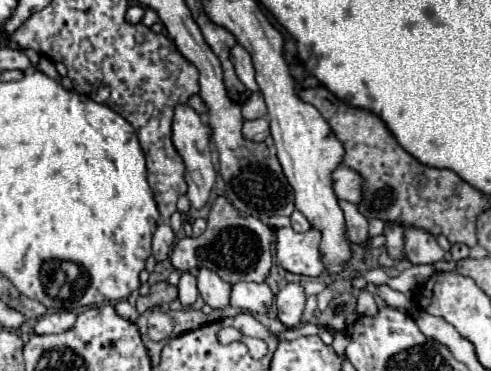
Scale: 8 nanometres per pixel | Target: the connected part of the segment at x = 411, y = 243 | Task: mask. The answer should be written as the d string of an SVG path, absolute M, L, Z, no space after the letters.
M404 225L404 253L414 265L432 265L436 261L448 261L450 253L440 249L436 237L424 229Z

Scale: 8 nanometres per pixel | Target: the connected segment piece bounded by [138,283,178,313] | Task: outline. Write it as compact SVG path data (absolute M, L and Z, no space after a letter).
M158 283L150 289L150 295L138 299L138 313L144 313L146 309L158 307L160 303L170 303L178 297L178 289L172 287L170 283Z

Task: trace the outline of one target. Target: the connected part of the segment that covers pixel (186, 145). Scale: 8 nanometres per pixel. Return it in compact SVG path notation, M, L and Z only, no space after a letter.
M176 105L174 109L174 123L172 123L172 141L174 147L178 149L178 153L182 155L184 163L186 163L186 183L188 183L188 199L192 203L194 209L202 209L212 193L212 185L218 177L216 165L212 161L212 149L210 149L210 141L212 141L212 129L208 129L208 125L200 119L200 115L188 107L188 105Z

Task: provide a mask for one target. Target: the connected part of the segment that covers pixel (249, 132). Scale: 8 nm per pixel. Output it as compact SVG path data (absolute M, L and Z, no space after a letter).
M264 117L260 119L252 119L252 121L244 121L244 129L242 129L244 137L256 143L262 143L268 135L270 135L270 125Z

